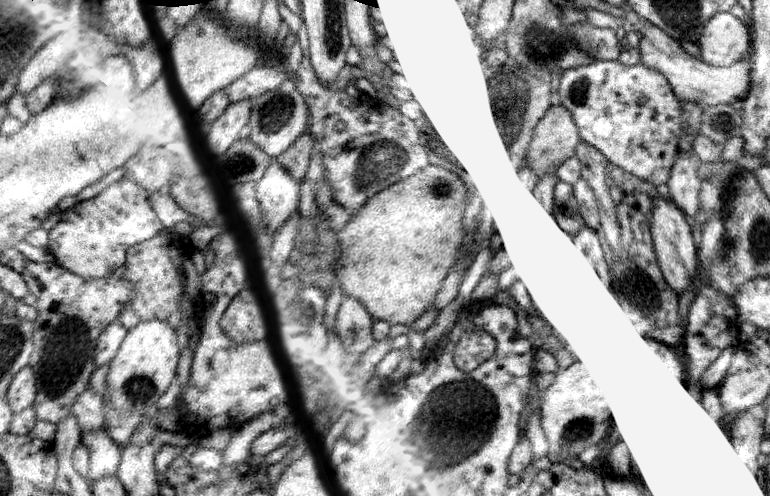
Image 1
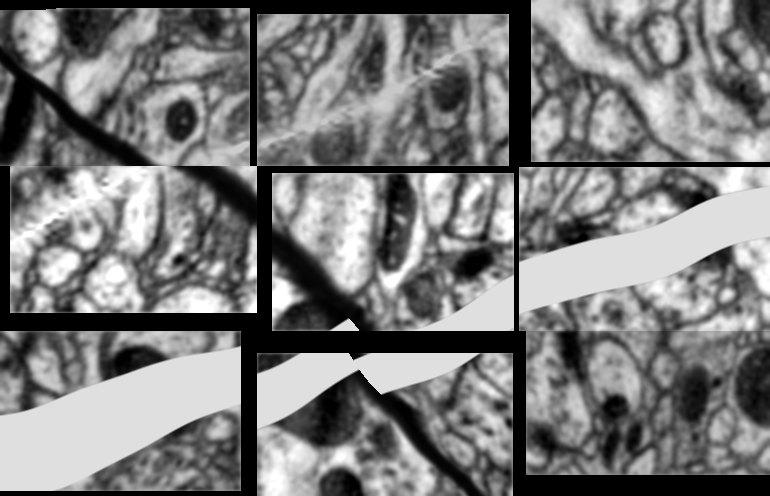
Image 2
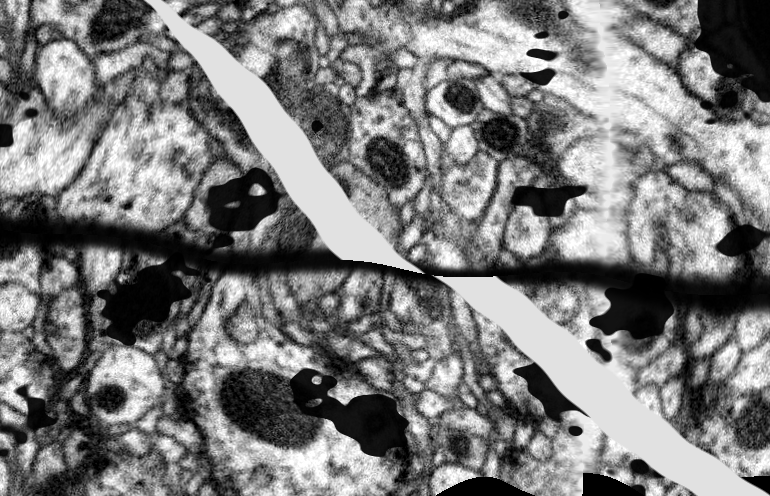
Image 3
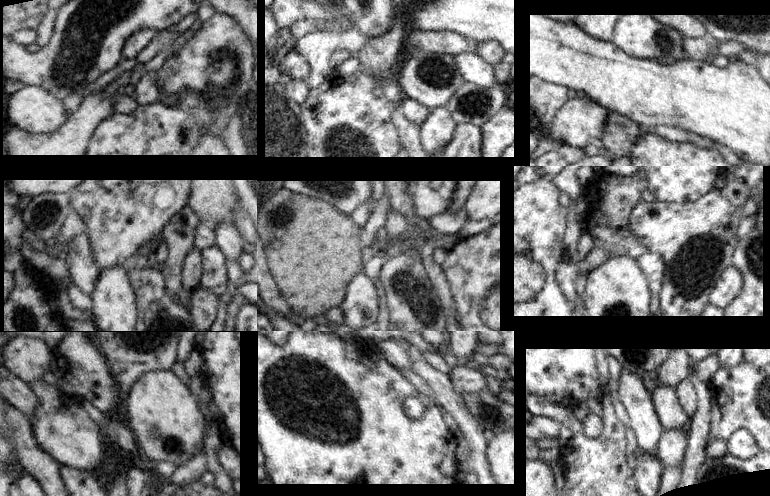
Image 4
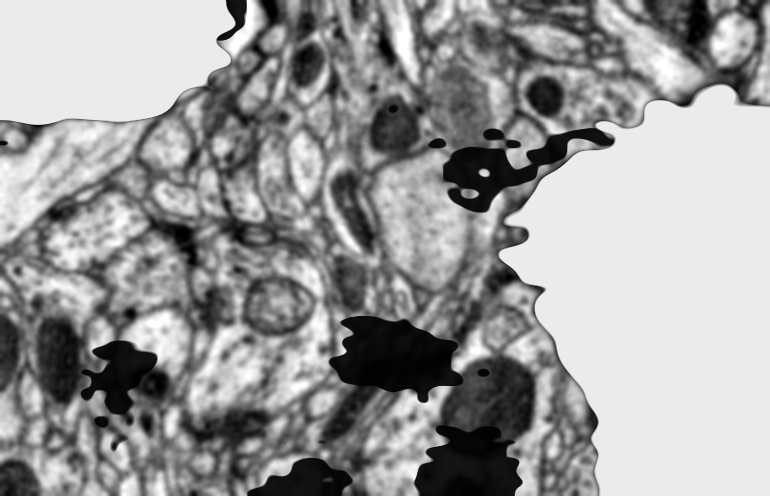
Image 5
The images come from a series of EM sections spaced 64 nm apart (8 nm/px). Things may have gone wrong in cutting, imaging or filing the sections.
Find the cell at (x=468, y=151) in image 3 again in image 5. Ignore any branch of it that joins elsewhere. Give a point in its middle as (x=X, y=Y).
(x=306, y=165)

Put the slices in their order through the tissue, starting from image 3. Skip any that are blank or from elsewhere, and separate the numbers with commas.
3, 4, 1, 5, 2

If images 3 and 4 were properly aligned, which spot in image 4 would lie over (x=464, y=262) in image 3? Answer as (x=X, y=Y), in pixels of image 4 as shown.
(x=427, y=243)

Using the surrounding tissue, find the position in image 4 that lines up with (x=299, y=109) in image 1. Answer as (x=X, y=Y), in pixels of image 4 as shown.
(x=411, y=74)

